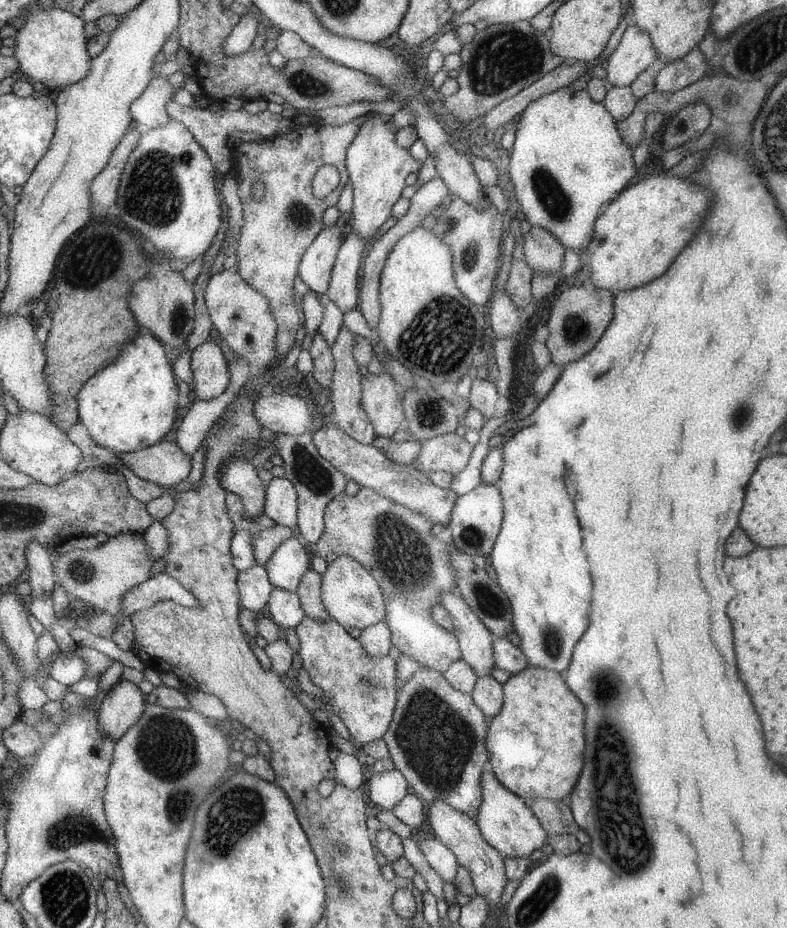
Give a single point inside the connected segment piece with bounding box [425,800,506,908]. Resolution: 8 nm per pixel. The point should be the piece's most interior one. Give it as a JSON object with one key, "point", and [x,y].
{"point":[458,833]}

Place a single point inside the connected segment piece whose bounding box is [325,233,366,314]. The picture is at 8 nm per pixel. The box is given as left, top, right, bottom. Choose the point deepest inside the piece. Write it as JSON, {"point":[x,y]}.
{"point":[342,289]}

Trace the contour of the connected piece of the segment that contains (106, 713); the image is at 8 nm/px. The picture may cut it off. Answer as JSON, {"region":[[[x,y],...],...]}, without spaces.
{"region":[[[119,679],[105,694],[98,709],[100,735],[117,741],[142,714],[144,695],[137,685]]]}

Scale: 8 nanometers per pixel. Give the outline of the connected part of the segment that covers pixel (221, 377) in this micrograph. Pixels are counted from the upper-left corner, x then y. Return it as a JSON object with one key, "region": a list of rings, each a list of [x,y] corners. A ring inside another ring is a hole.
{"region":[[[210,340],[191,351],[189,372],[192,375],[191,389],[199,401],[215,399],[229,383],[226,360],[217,344]]]}

